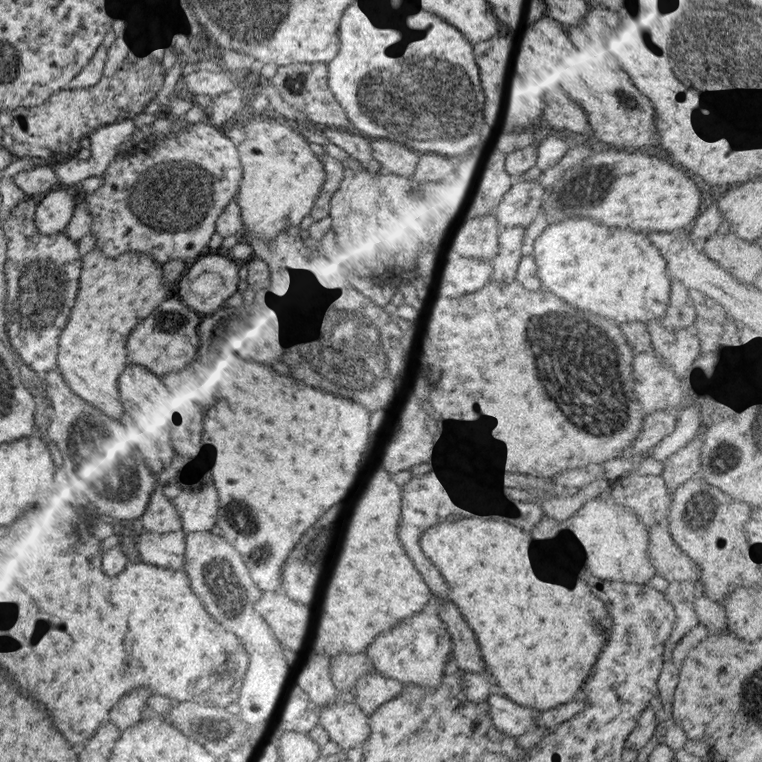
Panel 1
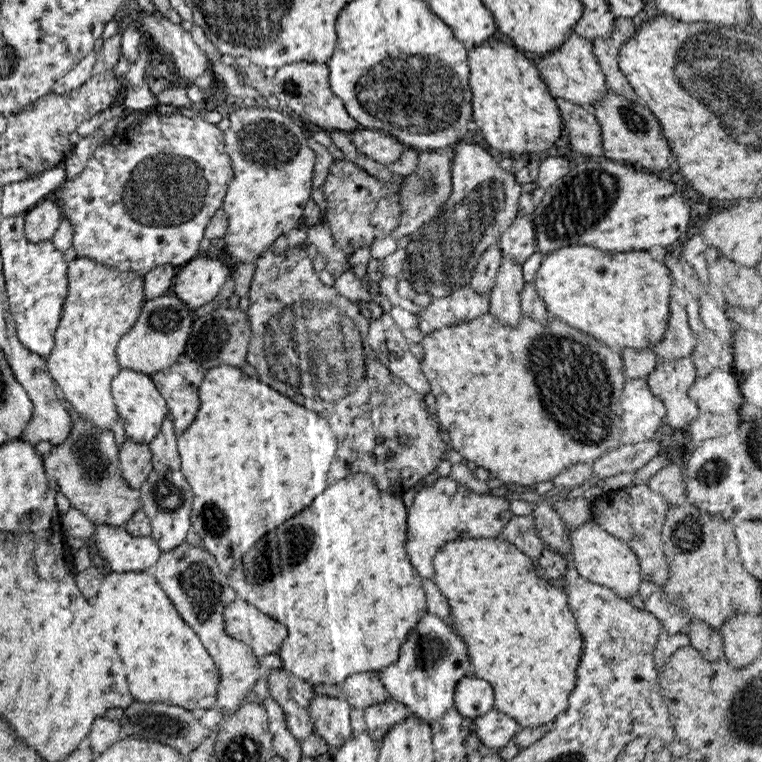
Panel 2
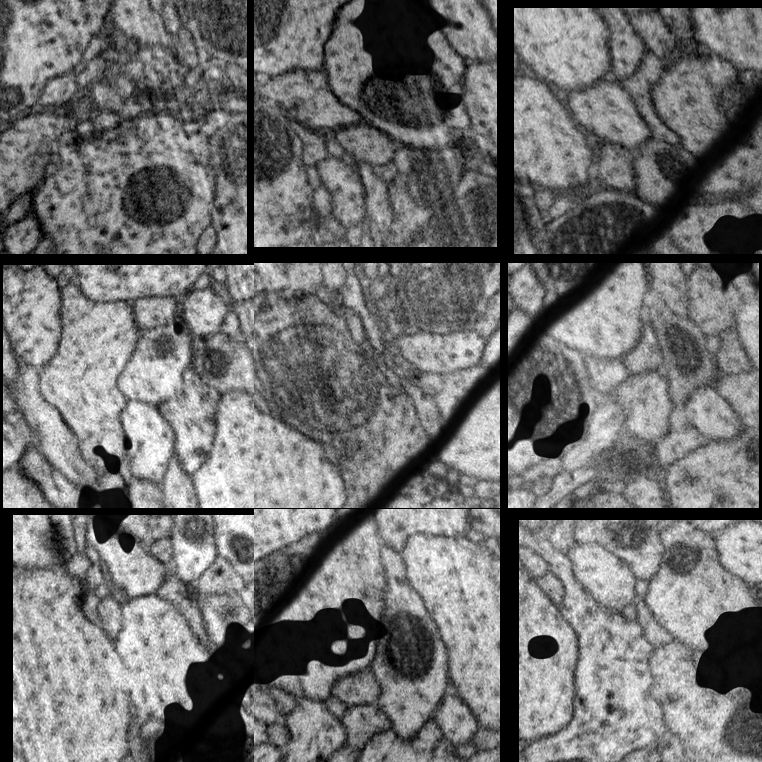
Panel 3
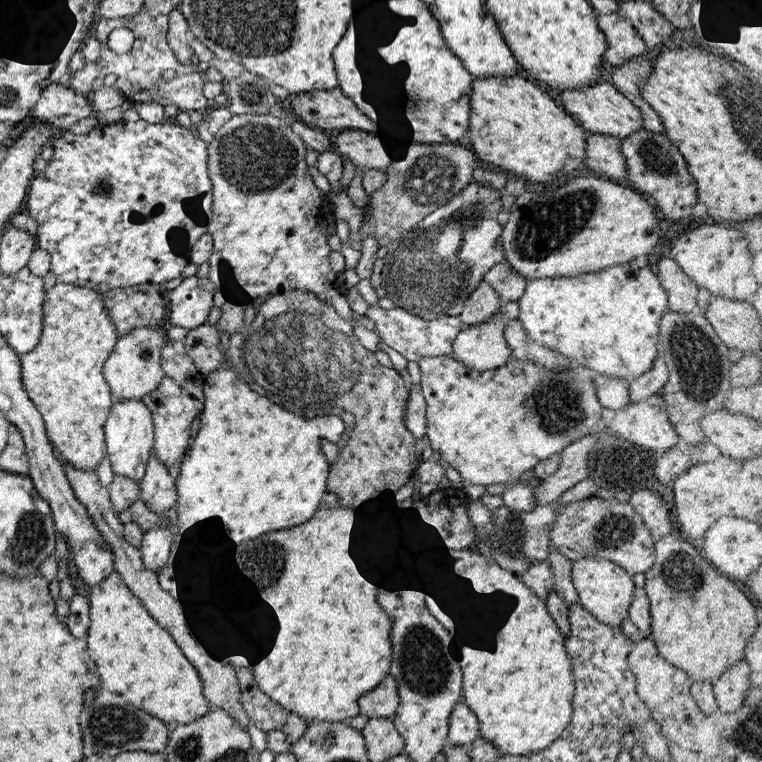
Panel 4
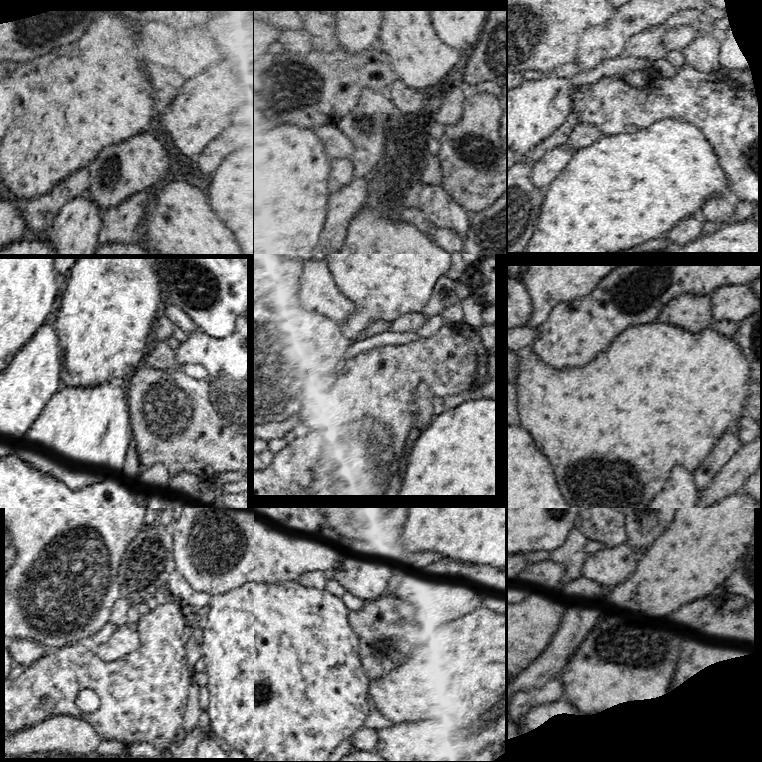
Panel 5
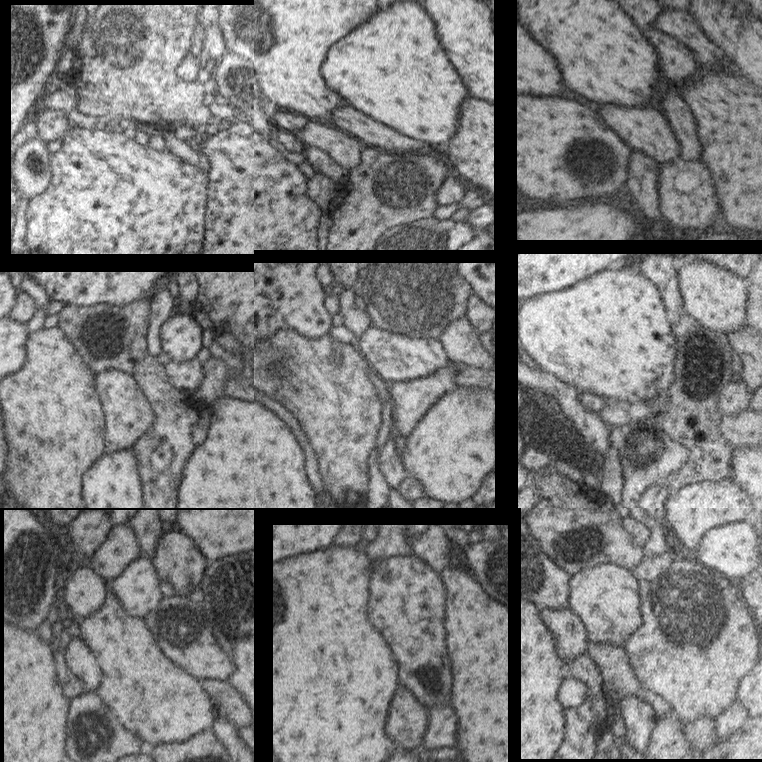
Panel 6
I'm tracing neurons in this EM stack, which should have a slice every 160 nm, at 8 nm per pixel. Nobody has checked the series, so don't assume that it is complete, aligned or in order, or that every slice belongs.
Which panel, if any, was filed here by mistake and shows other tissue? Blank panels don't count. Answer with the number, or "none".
none

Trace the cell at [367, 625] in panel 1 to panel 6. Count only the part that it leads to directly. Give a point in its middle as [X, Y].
[323, 679]

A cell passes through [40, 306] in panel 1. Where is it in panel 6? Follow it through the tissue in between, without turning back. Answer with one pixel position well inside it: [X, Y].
[5, 343]

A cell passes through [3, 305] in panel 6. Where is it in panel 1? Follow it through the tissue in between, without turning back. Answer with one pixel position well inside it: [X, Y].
[54, 210]

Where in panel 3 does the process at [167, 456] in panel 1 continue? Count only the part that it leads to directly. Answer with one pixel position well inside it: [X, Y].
[146, 502]

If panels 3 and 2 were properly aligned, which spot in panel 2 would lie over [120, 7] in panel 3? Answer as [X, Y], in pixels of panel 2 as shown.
[124, 5]

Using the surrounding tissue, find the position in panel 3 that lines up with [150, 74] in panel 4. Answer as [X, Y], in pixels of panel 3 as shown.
[146, 77]

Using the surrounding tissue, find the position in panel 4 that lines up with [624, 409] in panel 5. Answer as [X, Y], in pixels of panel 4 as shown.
[310, 621]

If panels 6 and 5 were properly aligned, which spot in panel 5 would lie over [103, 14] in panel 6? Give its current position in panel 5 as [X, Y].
[100, 743]

